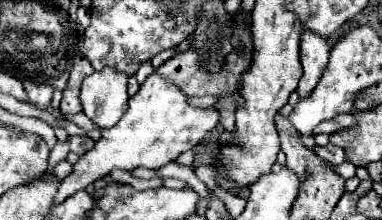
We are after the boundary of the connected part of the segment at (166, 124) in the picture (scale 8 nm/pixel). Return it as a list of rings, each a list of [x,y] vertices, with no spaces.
[[[149,75],[135,97],[129,99],[129,109],[111,129],[101,131],[101,139],[73,165],[71,173],[61,179],[53,203],[63,203],[67,197],[75,195],[87,185],[107,177],[113,169],[133,171],[137,167],[159,169],[175,161],[183,151],[193,149],[203,141],[203,137],[213,131],[219,123],[217,109],[197,109],[187,103],[187,95],[179,87],[167,83],[159,75]]]

